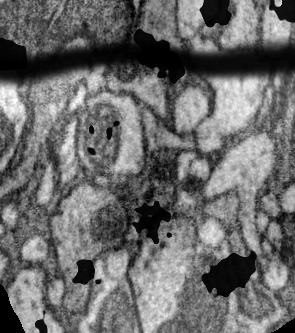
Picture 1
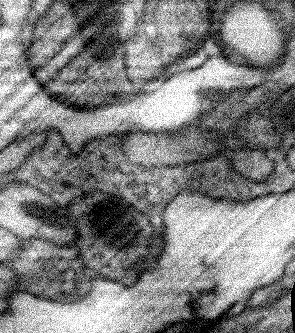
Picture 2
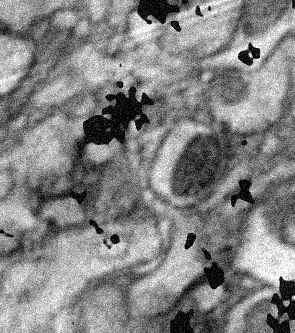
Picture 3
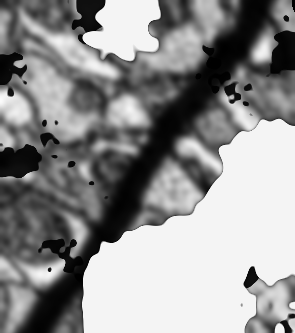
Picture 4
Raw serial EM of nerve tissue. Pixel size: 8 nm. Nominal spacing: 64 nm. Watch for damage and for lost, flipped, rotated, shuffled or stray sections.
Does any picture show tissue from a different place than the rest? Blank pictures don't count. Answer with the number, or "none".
2

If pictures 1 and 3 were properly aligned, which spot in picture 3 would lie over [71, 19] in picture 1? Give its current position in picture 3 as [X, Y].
[139, 329]

